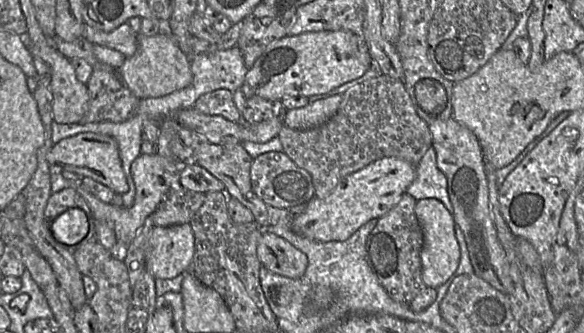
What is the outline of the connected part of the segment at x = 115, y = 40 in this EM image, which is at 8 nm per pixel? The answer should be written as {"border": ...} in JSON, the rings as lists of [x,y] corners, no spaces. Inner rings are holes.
{"border":[[[125,22],[111,32],[104,32],[85,23],[83,38],[94,45],[101,45],[115,49],[126,56],[133,56],[138,47],[137,33]]]}

